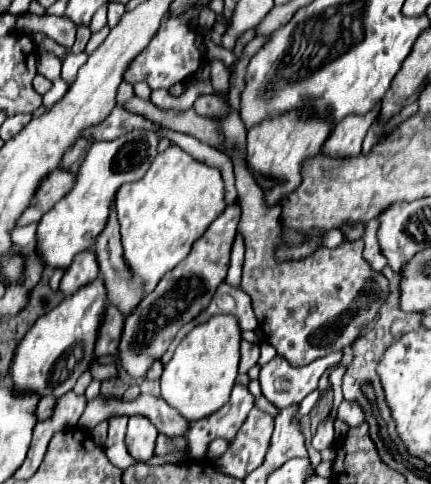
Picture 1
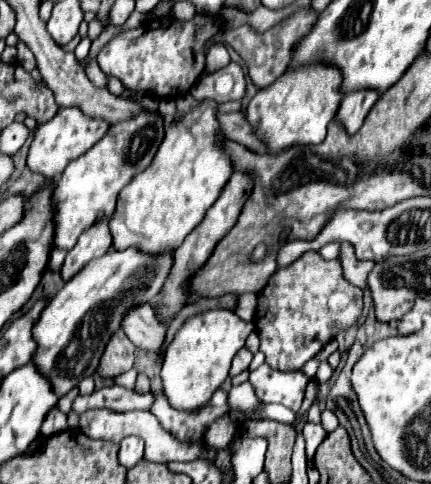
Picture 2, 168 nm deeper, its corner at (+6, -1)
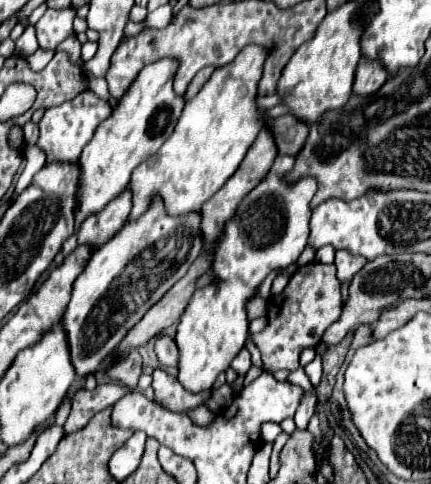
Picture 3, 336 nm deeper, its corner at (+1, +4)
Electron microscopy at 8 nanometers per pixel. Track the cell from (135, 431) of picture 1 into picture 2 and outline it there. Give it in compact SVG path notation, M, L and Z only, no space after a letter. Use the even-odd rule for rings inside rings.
M128 436L120 442L118 460L124 468L132 468L142 456L144 456L144 440L140 440L138 436Z

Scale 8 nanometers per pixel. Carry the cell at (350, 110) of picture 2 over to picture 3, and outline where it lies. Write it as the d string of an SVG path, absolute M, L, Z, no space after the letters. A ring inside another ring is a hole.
M361 59L357 73L355 73L355 83L353 83L353 95L371 95L381 89L381 85L387 81L389 73L381 63L369 63L369 59Z

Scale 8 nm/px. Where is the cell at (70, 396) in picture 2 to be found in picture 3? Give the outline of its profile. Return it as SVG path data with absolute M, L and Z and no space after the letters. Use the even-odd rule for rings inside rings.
M66 397L62 402L62 404L59 406L55 414L56 425L59 425L62 427L65 424L65 421L67 420L67 417L71 410L71 403L72 403L71 398Z

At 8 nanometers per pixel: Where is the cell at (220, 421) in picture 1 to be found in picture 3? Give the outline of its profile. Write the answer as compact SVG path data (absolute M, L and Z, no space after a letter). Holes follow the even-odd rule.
M161 369L153 371L153 391L155 391L155 401L173 411L173 413L189 413L191 409L205 405L211 397L211 391L201 391L201 393L189 393L177 383L175 377L167 375Z

